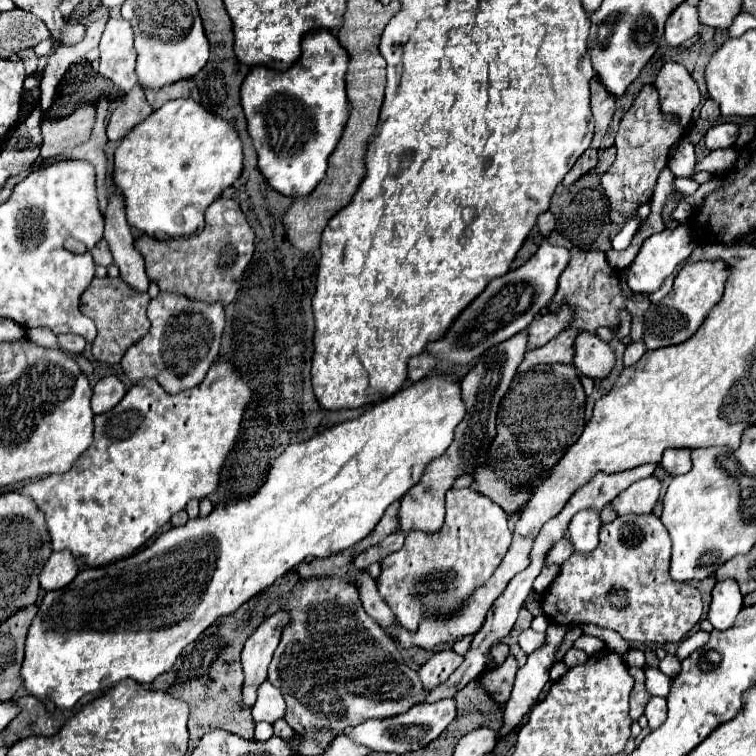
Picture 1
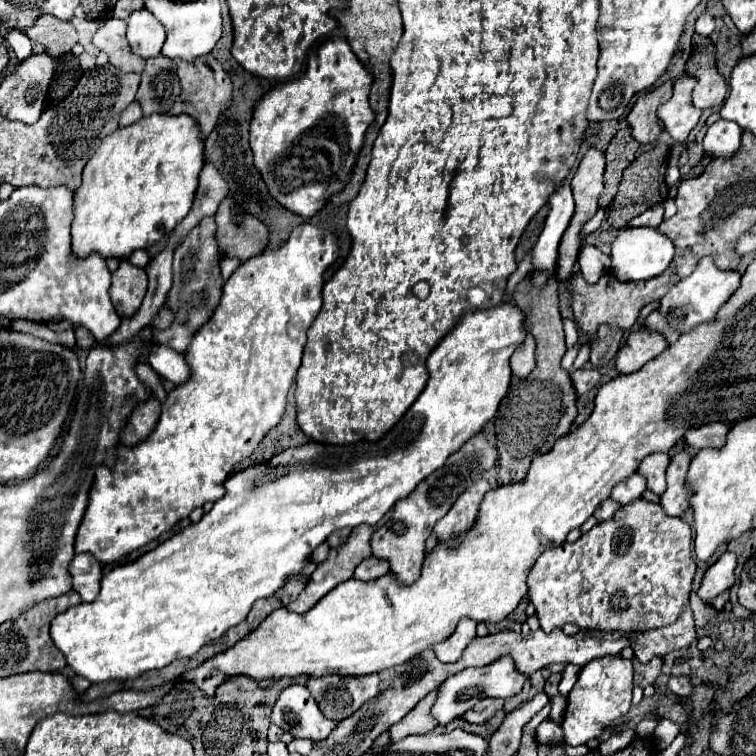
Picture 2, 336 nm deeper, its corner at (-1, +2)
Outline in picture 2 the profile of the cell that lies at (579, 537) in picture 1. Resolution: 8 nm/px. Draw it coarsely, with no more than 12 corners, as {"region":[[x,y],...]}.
{"region":[[638,473],[612,489],[610,499],[622,505],[640,499],[646,481]]}

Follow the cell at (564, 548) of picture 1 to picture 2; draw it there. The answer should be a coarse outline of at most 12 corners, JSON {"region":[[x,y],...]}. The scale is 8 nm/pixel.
{"region":[[608,499],[596,509],[598,523],[610,519],[618,507]]}

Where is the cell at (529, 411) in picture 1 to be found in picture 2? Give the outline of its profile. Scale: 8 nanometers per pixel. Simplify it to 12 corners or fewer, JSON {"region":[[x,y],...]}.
{"region":[[558,283],[514,301],[538,363],[498,405],[498,481],[520,483],[578,415]]}

